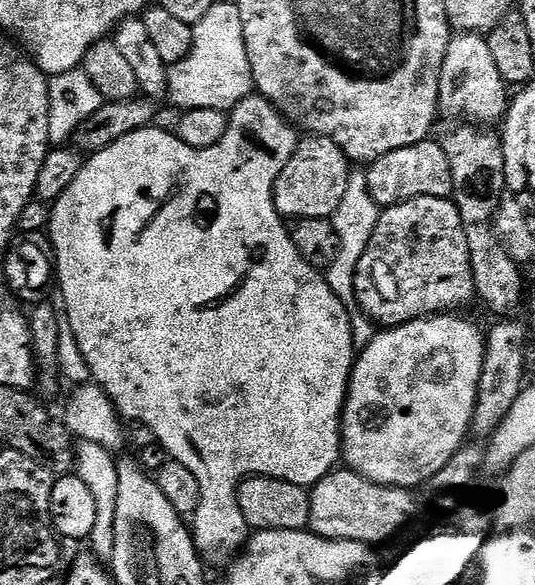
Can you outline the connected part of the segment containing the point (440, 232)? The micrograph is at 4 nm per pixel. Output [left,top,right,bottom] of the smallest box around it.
[354,223,475,329]

